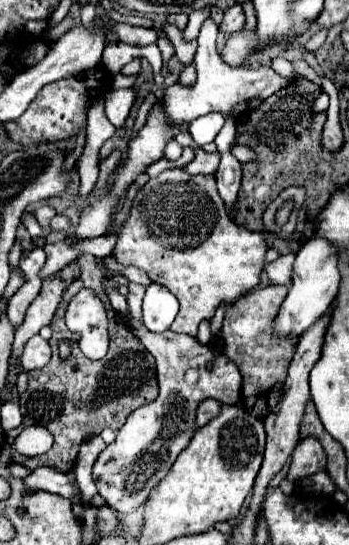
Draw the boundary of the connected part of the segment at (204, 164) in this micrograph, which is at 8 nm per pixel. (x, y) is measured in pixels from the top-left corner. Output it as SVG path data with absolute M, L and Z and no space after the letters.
M200 148L194 149L194 152L195 158L191 165L186 165L183 169L190 175L214 175L220 162L219 152L206 153Z

